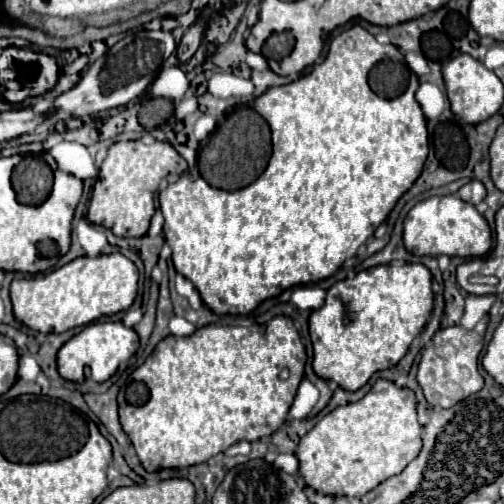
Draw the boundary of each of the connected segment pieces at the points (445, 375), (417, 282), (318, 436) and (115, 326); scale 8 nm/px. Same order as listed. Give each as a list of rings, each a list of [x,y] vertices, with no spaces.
[[[488,314],[472,330],[466,330],[462,326],[440,328],[432,336],[434,344],[422,350],[422,360],[418,364],[418,384],[422,386],[424,396],[432,406],[450,408],[460,400],[472,396],[474,392],[482,390],[484,378],[478,372],[478,356],[484,346],[482,342],[484,342],[486,326],[488,326]]]
[[[424,264],[374,266],[358,272],[352,280],[336,282],[326,296],[322,308],[310,316],[310,338],[314,344],[314,372],[320,378],[334,380],[344,390],[362,388],[374,372],[386,370],[402,360],[412,340],[424,330],[432,312],[432,274]]]
[[[378,378],[372,390],[358,402],[338,406],[300,440],[296,456],[300,460],[300,474],[316,492],[330,496],[362,496],[382,484],[386,478],[400,474],[422,448],[422,426],[416,416],[416,398],[410,388],[398,388],[394,382]]]
[[[94,322],[88,324],[82,332],[78,332],[74,338],[70,338],[58,352],[58,372],[62,378],[72,382],[82,382],[86,376],[86,370],[96,382],[108,380],[122,362],[134,356],[138,350],[140,338],[132,328],[126,328],[122,322]]]

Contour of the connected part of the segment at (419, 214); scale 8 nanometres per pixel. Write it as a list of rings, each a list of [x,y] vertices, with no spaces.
[[[456,194],[430,196],[418,202],[404,220],[404,246],[416,256],[484,256],[492,246],[492,230],[486,218]]]

